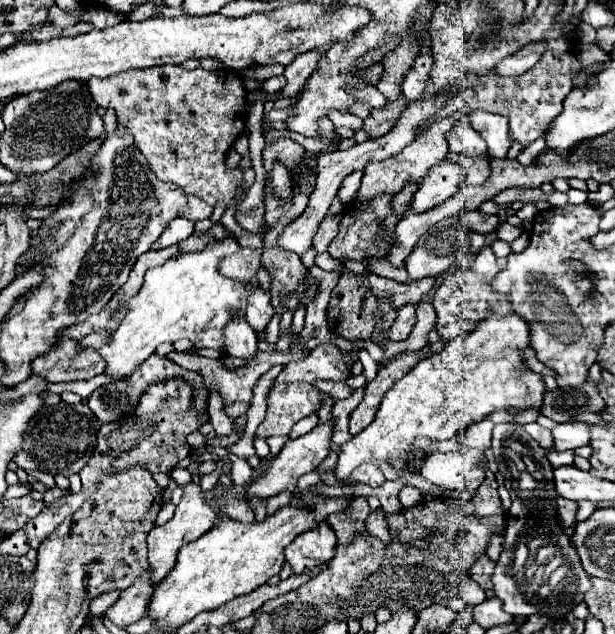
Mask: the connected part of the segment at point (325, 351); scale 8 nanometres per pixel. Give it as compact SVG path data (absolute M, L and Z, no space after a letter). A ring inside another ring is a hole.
M319 344L311 354L301 362L291 362L277 376L275 384L291 382L309 382L315 380L347 380L349 368L341 356L341 350L333 344Z

